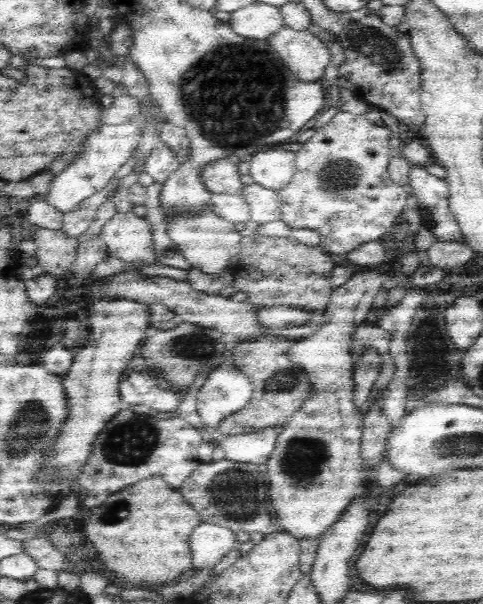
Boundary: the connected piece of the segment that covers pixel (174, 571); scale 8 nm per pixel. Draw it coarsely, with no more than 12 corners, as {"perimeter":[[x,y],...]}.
{"perimeter":[[155,475],[87,517],[120,586],[175,583],[201,523]]}

